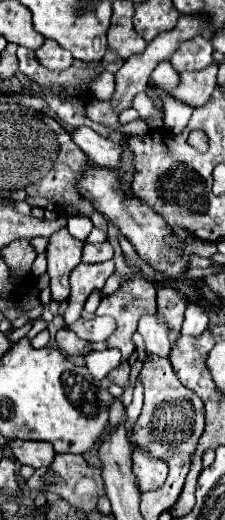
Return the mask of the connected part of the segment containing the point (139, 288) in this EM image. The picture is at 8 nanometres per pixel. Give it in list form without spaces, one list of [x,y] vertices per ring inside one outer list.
[[[134,274],[134,278],[126,280],[114,294],[102,298],[96,314],[108,314],[118,324],[116,332],[108,338],[108,348],[118,348],[124,360],[128,360],[128,356],[134,352],[132,334],[136,332],[140,314],[154,310],[156,288],[140,274]]]

